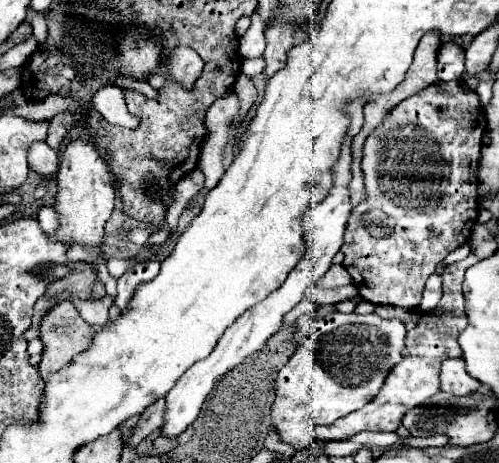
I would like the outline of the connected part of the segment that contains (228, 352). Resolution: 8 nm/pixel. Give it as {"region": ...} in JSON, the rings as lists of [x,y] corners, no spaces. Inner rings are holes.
{"region":[[[355,101],[349,107],[351,113],[351,125],[349,125],[349,135],[341,147],[341,159],[335,163],[333,171],[335,171],[335,181],[333,181],[333,189],[331,193],[325,197],[325,201],[315,203],[307,213],[305,213],[305,255],[299,259],[299,263],[293,267],[293,271],[289,273],[289,277],[285,279],[285,283],[275,289],[273,293],[269,293],[261,303],[253,305],[251,309],[247,309],[233,325],[229,325],[229,329],[223,333],[223,337],[217,341],[215,349],[211,351],[211,355],[203,361],[199,361],[197,365],[189,367],[189,371],[185,371],[185,375],[181,375],[181,379],[175,383],[175,387],[169,391],[167,399],[167,413],[165,413],[165,425],[163,425],[163,435],[167,437],[177,437],[179,433],[183,433],[187,429],[187,425],[191,425],[197,415],[199,409],[205,401],[205,397],[211,393],[217,377],[225,375],[227,371],[231,371],[233,367],[237,367],[239,363],[243,363],[249,355],[253,355],[255,351],[259,351],[261,347],[265,347],[265,343],[269,341],[271,335],[275,335],[281,329],[281,319],[285,313],[289,313],[305,295],[305,291],[315,285],[325,271],[329,269],[329,265],[333,263],[333,257],[337,255],[337,251],[343,245],[343,233],[345,233],[345,225],[347,225],[347,217],[349,217],[349,179],[351,179],[351,139],[353,135],[357,135],[357,131],[361,129],[363,123],[363,103]]]}

